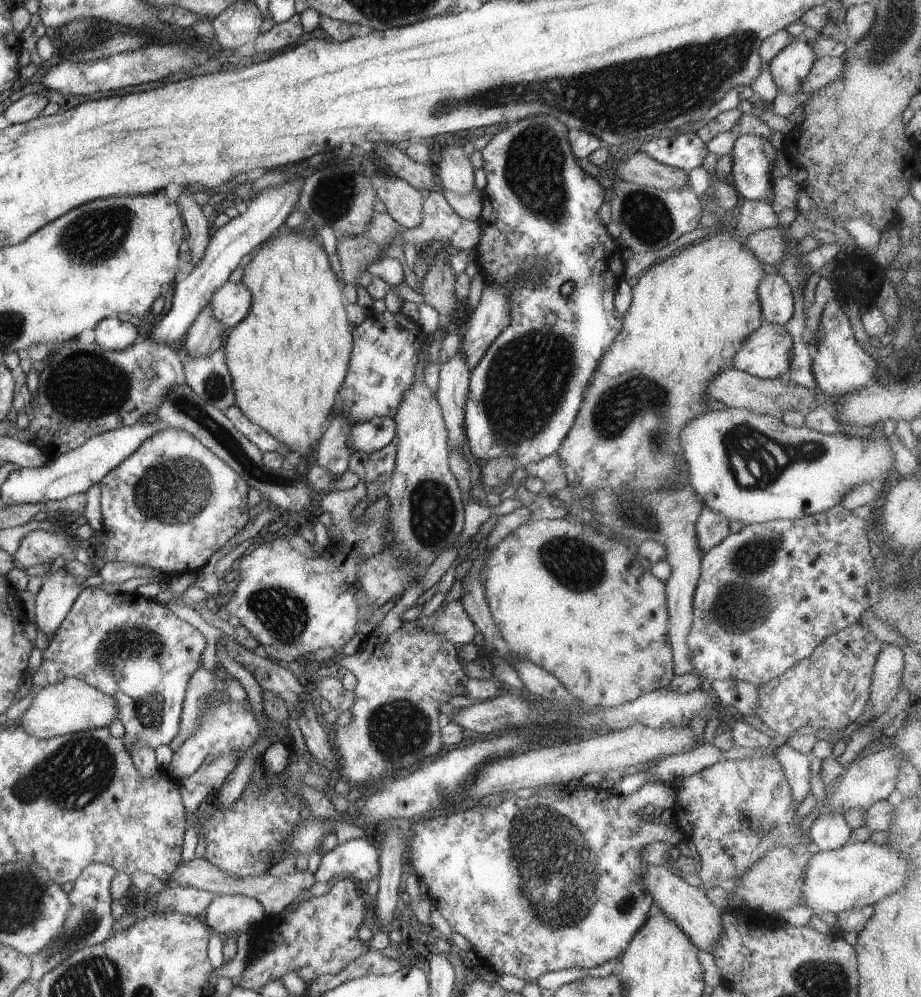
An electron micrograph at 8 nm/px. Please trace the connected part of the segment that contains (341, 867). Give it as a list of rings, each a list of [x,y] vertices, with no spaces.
[[[357,838],[345,844],[337,844],[323,855],[313,877],[315,882],[328,882],[334,876],[347,875],[365,887],[367,882],[379,874],[379,849],[372,846],[367,839]]]

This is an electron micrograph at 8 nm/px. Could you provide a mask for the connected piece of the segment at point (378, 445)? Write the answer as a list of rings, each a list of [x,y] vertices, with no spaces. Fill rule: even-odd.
[[[376,417],[352,425],[349,437],[353,452],[371,453],[389,445],[396,436],[395,422],[390,417]]]

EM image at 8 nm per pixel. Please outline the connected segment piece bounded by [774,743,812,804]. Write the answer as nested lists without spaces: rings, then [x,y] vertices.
[[[788,743],[777,747],[775,757],[784,769],[789,780],[795,804],[800,804],[806,797],[811,796],[809,780],[811,778],[811,756],[800,754]]]

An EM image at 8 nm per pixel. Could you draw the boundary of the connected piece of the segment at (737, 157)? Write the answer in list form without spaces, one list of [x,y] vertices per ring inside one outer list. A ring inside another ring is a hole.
[[[742,135],[736,139],[730,154],[732,169],[728,180],[740,196],[752,200],[768,199],[772,204],[774,195],[770,173],[776,158],[776,151],[767,138],[758,135]]]

